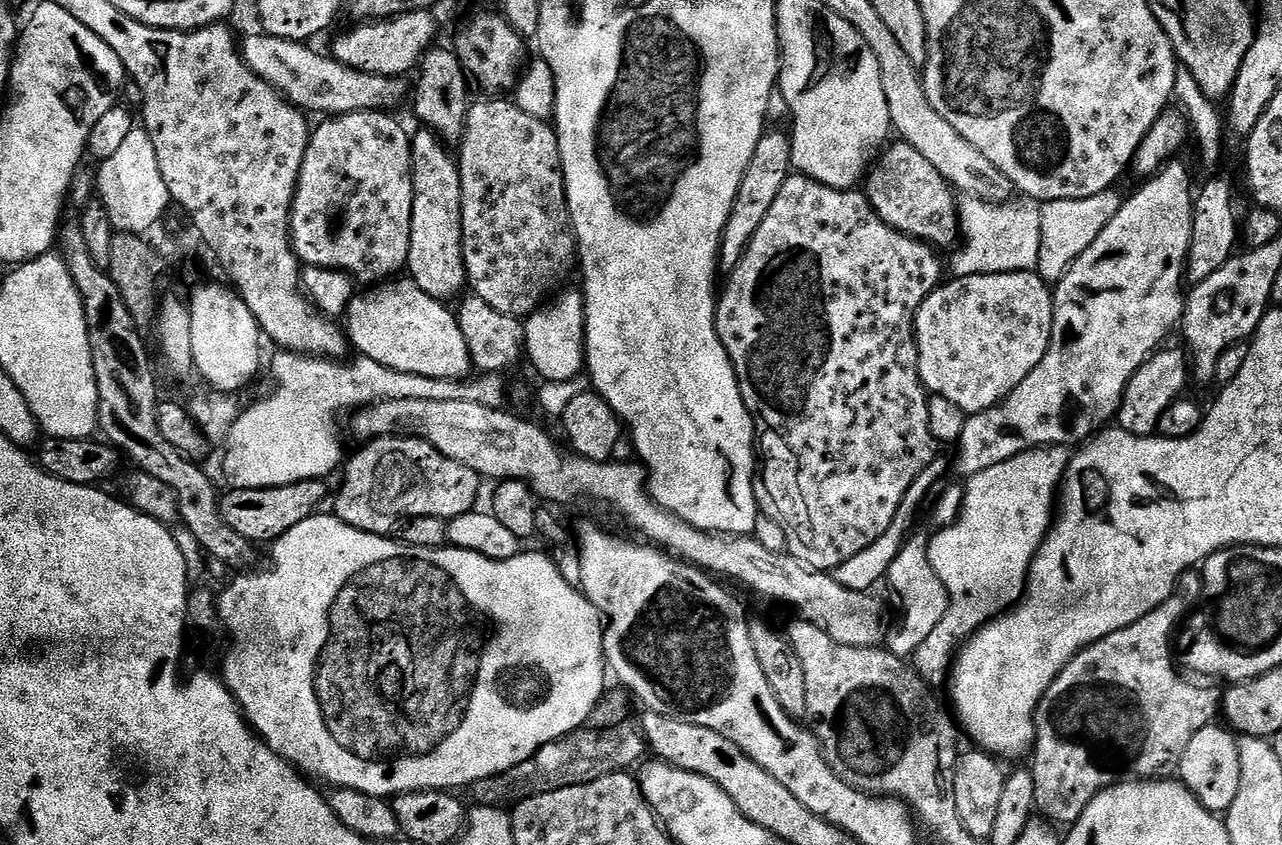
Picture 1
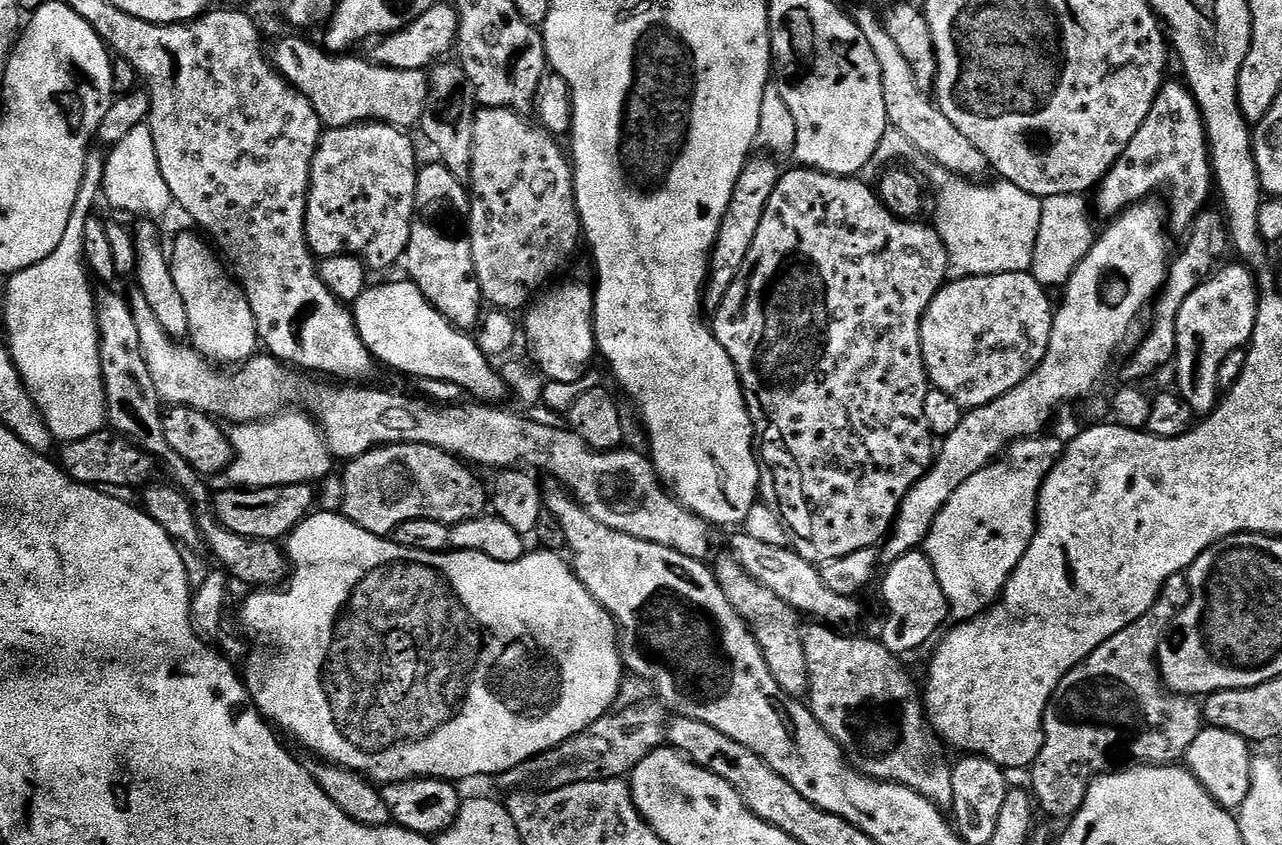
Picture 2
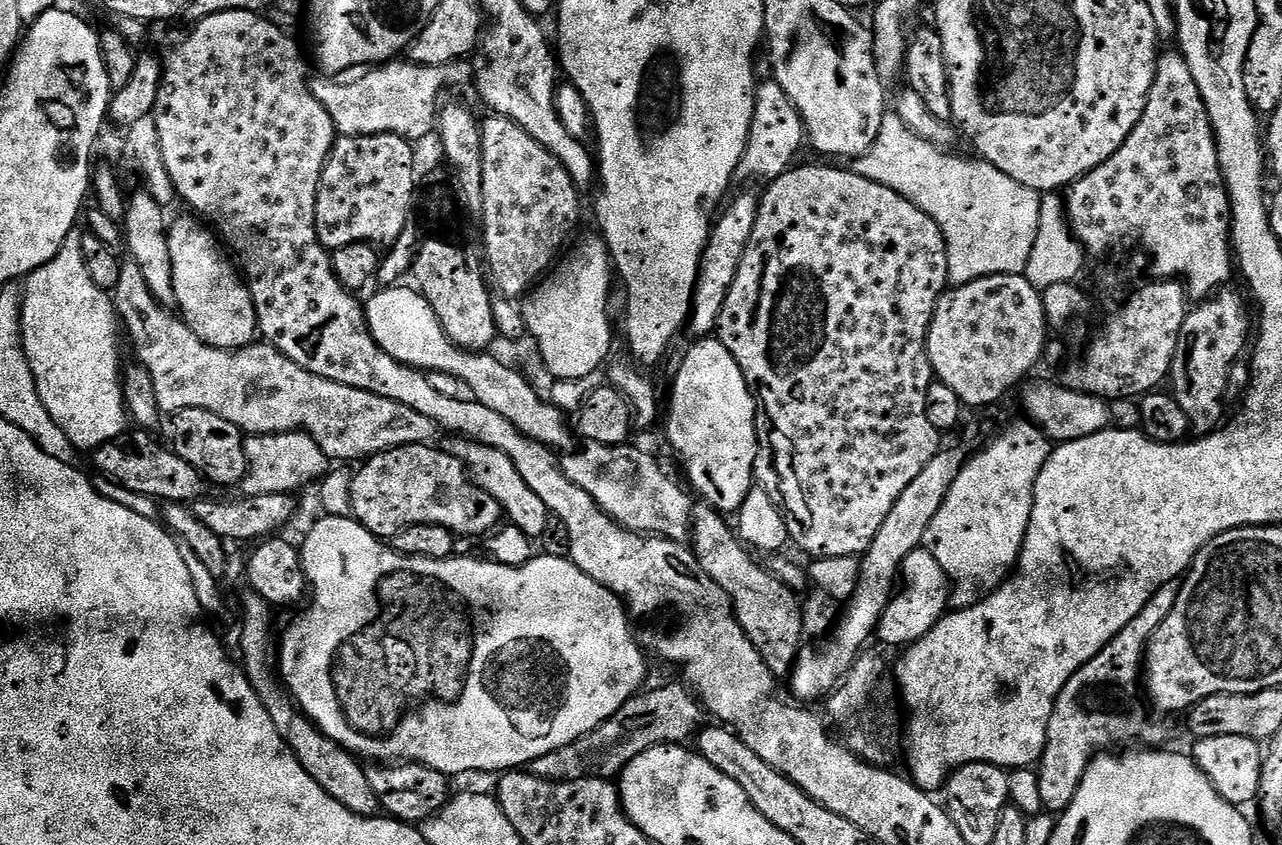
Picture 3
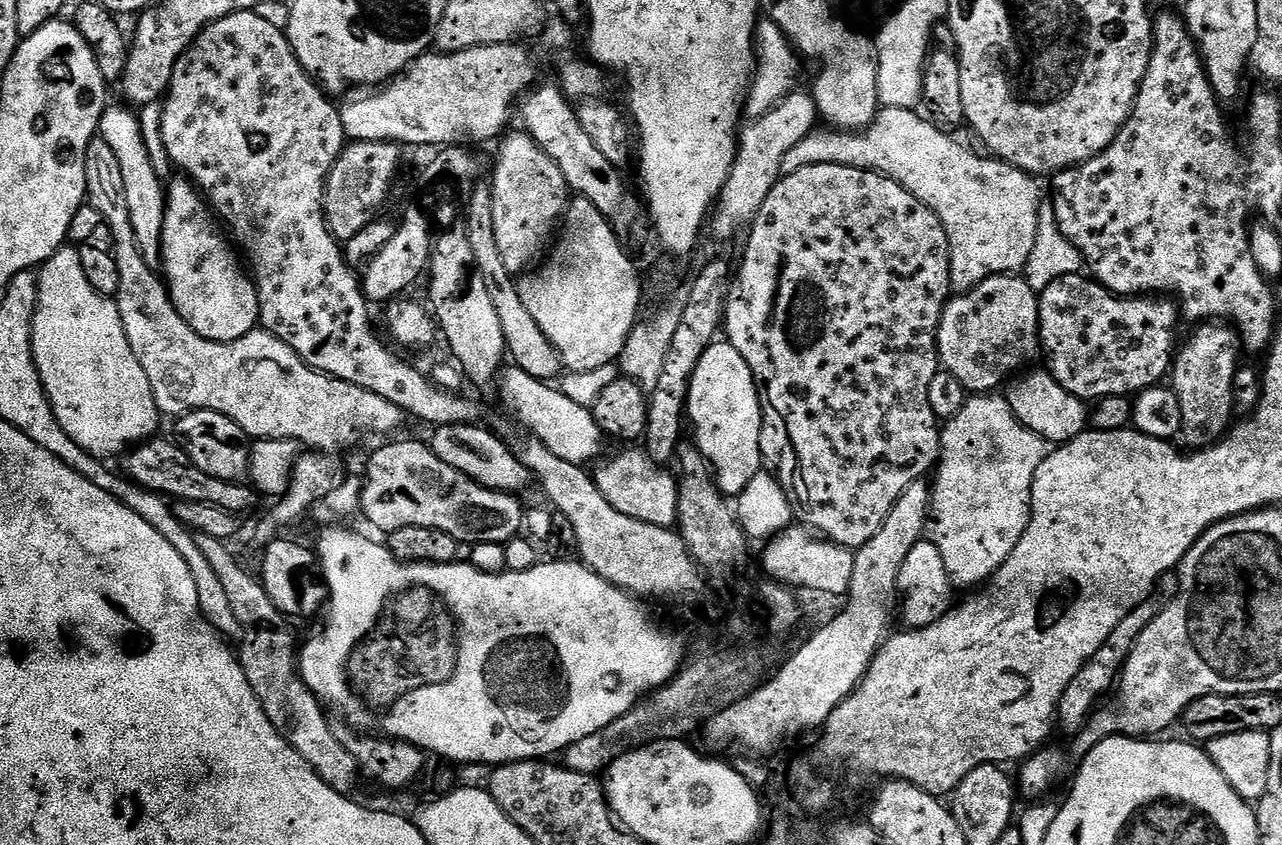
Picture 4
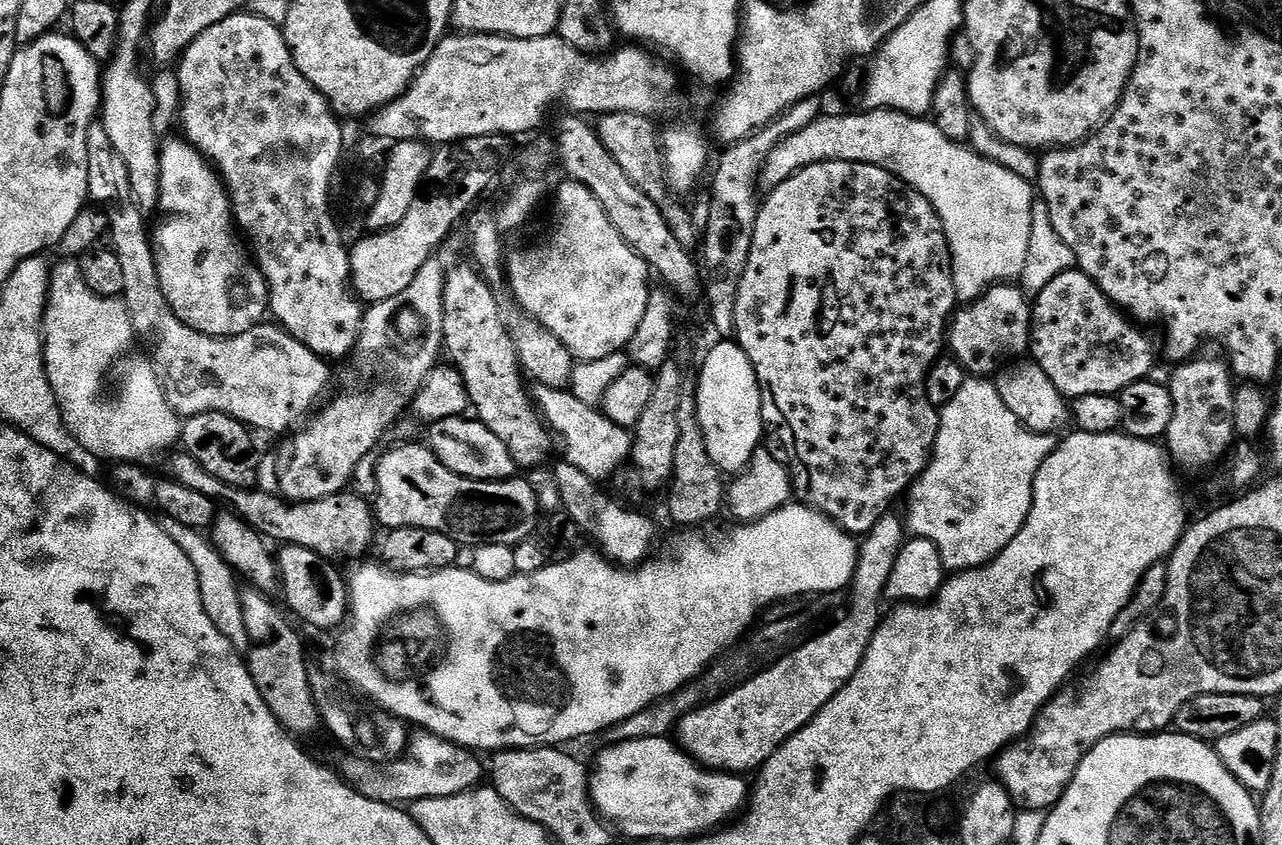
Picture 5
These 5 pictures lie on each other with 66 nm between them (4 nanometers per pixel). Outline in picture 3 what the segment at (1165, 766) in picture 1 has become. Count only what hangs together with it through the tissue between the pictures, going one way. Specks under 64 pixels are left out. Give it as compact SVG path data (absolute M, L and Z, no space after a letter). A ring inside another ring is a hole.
M1173 582L1161 586L1154 594L1154 598L1150 598L1150 602L1146 602L1142 614L1138 614L1138 618L1134 618L1134 622L1130 622L1130 626L1122 629L1097 656L1090 658L1090 662L1086 662L1086 666L1082 666L1082 670L1078 670L1078 674L1074 674L1074 678L1070 678L1070 682L1066 682L1066 686L1062 686L1062 694L1058 694L1058 698L1054 702L1054 714L1050 714L1048 745L1038 765L1040 800L1044 803L1043 807L1047 811L1053 814L1063 814L1070 806L1070 802L1074 802L1074 794L1078 790L1080 779L1083 778L1088 765L1097 756L1115 749L1112 748L1115 744L1128 744L1124 746L1167 745L1164 744L1168 740L1167 722L1155 720L1144 708L1132 708L1140 700L1139 694L1132 691L1135 690L1139 680L1141 683L1142 669L1146 664L1150 638L1154 634L1154 630L1158 630L1158 626L1162 626L1162 622L1166 622L1166 618L1174 610L1179 596L1179 583Z

